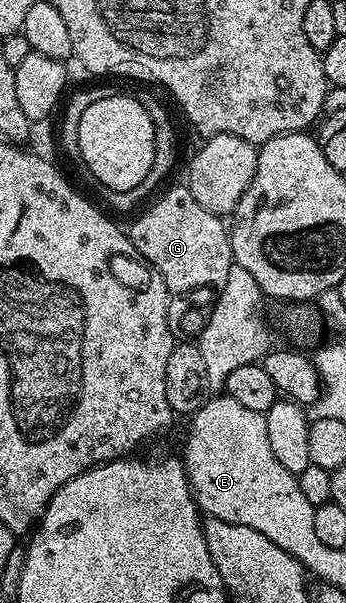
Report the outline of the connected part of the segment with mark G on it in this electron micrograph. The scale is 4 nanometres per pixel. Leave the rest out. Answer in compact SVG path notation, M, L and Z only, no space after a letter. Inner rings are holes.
M167 187L147 212L139 211L134 216L139 215L134 225L128 228L128 235L139 257L146 259L151 264L149 267L164 278L171 297L182 296L184 303L194 304L198 292L214 294L222 289L224 282L228 282L228 270L235 262L227 225L222 225L225 224L223 217L204 210L204 206L192 198L189 187L181 187Z

